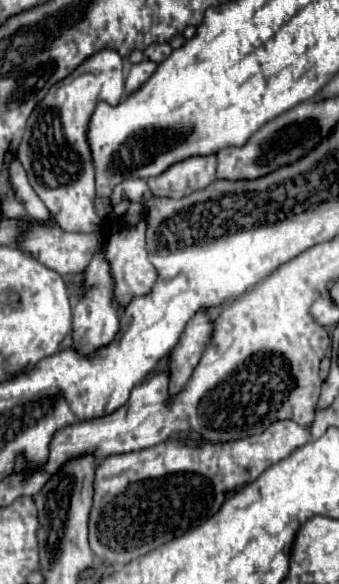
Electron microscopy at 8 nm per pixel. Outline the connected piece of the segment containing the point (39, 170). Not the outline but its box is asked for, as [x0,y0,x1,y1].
[18,49,124,233]

